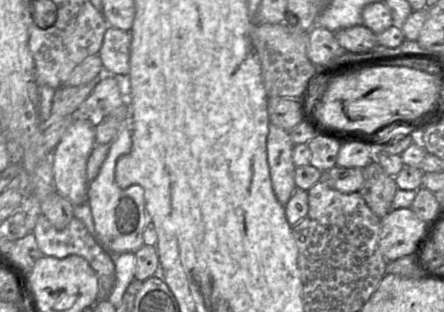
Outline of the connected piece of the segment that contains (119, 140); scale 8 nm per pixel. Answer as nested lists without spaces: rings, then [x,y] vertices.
[[[131,110],[128,123],[123,126],[115,141],[110,145],[96,178],[88,184],[87,202],[90,206],[95,231],[101,244],[110,253],[135,253],[143,243],[143,231],[148,218],[145,211],[144,190],[137,184],[121,189],[115,182],[115,168],[119,159],[130,153],[132,148]]]

